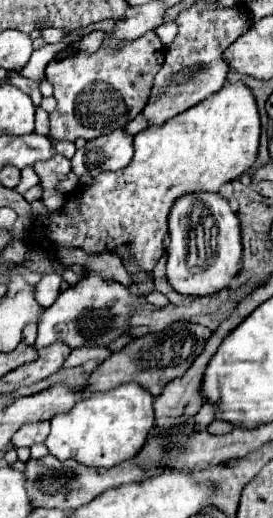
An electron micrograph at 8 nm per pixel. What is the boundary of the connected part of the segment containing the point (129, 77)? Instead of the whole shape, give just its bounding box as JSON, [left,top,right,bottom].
[45,31,165,141]

